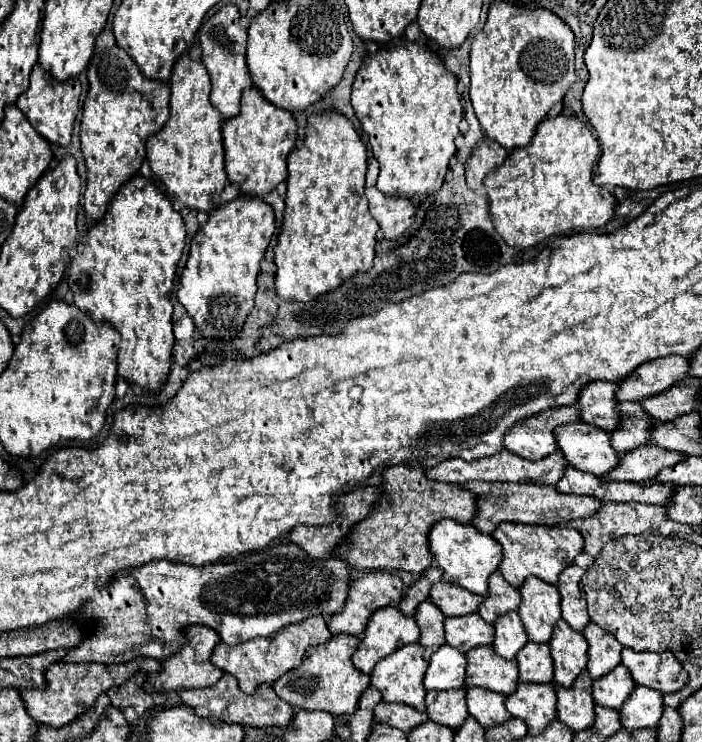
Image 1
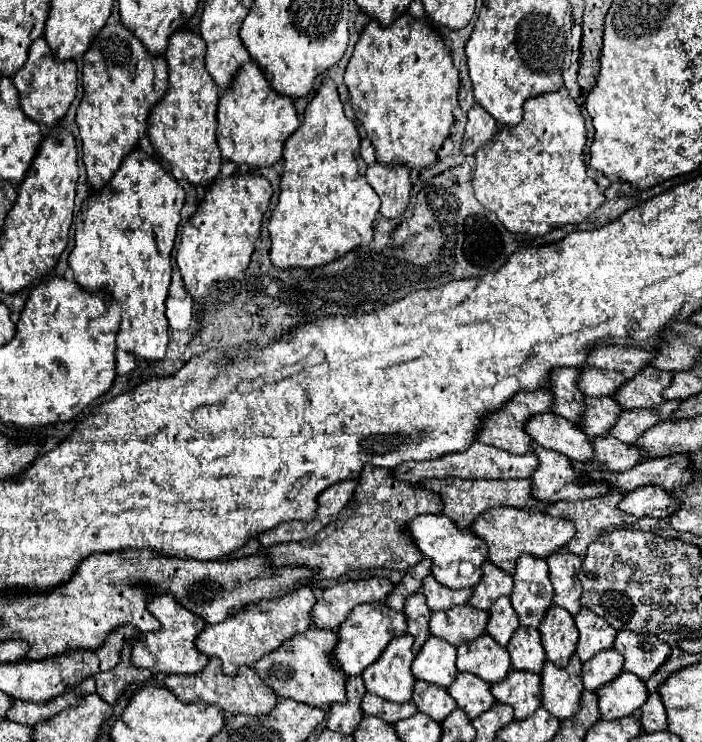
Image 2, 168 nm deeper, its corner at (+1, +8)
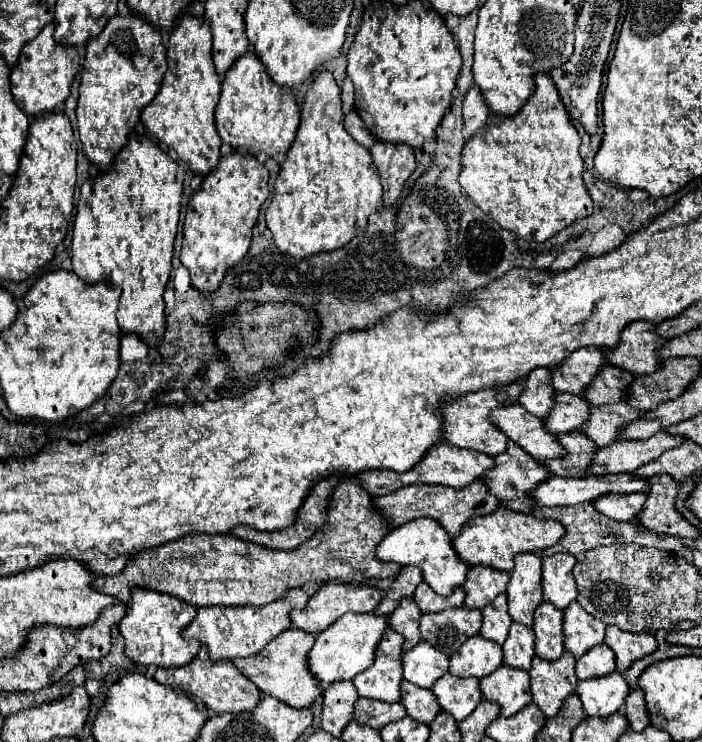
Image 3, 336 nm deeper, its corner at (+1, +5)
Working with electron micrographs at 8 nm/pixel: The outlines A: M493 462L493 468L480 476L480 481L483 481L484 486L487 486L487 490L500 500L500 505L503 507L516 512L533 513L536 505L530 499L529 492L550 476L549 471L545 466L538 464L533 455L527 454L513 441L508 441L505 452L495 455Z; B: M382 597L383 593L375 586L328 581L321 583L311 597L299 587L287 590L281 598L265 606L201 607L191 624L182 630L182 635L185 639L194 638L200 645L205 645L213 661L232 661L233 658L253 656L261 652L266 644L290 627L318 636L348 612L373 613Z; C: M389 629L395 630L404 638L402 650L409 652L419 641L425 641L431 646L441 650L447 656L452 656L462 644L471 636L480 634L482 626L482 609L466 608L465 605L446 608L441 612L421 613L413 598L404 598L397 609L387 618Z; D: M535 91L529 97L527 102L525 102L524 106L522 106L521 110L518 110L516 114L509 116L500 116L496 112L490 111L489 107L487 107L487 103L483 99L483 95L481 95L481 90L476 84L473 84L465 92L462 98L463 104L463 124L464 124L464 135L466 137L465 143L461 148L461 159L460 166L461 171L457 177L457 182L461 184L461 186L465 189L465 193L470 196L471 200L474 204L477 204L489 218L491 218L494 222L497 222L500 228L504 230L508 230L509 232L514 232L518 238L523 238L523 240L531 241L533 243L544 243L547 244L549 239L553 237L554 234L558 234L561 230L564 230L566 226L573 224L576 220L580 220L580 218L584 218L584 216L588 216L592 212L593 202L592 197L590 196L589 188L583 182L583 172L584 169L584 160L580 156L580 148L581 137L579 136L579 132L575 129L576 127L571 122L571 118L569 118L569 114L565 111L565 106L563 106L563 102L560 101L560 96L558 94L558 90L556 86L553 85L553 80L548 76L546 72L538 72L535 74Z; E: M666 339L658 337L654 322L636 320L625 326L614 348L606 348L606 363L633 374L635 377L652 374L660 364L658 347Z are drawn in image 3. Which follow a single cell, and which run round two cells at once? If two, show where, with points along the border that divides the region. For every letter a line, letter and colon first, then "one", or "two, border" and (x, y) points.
A: one
B: two, border (310, 597), (304, 606), (291, 609), (288, 612), (289, 621), (292, 626)
C: two, border (422, 613), (418, 619), (418, 629), (422, 640)
D: two, border (490, 111), (484, 124), (470, 136), (466, 137)
E: one

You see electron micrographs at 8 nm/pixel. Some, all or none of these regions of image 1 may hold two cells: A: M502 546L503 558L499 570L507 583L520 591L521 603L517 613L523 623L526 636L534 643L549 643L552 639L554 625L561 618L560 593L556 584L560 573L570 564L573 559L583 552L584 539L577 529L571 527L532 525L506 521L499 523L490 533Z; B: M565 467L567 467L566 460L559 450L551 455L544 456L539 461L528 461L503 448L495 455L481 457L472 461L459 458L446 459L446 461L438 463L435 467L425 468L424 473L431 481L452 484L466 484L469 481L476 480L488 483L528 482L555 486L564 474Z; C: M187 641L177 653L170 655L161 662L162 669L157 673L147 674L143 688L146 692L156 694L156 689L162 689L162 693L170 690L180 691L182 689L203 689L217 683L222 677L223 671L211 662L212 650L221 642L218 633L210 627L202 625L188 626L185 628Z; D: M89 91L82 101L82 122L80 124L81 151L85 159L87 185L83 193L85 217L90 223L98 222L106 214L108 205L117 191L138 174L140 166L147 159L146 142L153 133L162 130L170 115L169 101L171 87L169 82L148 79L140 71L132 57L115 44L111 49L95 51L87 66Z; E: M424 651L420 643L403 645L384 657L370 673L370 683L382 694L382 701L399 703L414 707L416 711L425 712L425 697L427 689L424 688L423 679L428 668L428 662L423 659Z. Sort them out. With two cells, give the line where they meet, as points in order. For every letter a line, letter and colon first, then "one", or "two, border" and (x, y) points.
A: two, border (555, 584), (538, 576), (531, 575), (518, 589)
B: one
C: one
D: one
E: one

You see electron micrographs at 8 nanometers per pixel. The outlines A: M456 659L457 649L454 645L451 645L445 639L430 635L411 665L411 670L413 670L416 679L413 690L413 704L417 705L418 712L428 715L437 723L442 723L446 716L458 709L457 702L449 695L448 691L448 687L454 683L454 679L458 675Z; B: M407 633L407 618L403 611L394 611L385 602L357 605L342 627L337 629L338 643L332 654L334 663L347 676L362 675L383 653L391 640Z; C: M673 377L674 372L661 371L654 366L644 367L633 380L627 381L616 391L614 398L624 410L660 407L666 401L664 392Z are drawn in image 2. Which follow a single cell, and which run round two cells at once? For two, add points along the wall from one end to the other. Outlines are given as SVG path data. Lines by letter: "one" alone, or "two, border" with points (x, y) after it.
A: two, border (416, 680), (425, 680), (447, 688)
B: one
C: one

